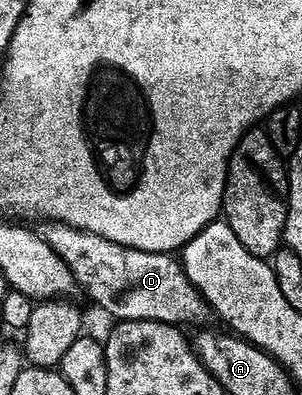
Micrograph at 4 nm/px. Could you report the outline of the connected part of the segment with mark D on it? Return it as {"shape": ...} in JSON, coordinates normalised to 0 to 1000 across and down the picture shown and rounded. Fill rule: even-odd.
{"shape":[[[156,562],[146,575],[136,597],[228,673],[252,727],[278,734],[348,792],[371,795],[371,808],[563,815],[596,830],[659,830],[702,813],[699,772],[652,739],[626,699],[613,699],[589,651],[374,618],[374,608],[348,608],[348,597],[258,582],[212,562]]]}

